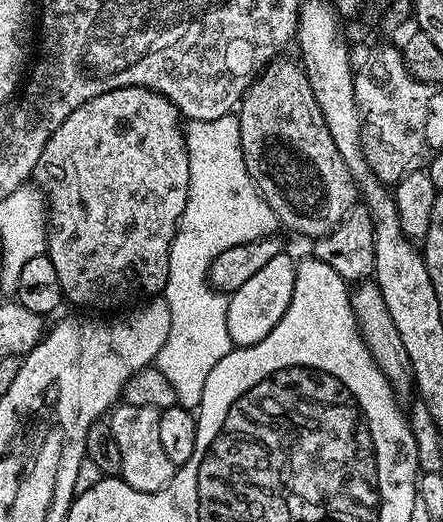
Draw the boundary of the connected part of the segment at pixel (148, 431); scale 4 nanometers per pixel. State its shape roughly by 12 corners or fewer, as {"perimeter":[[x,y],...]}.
{"perimeter":[[145,404],[110,411],[120,475],[136,495],[173,480],[159,411]]}

